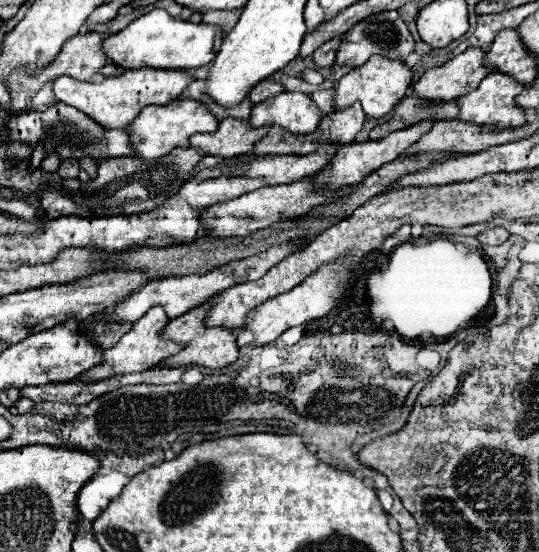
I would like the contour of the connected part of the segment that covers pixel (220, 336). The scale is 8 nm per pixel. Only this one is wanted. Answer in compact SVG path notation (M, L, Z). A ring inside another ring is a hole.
M199 305L191 311L187 311L185 315L173 319L163 333L165 339L175 339L185 343L185 349L179 351L177 355L173 355L171 359L167 359L165 363L161 363L161 367L183 367L183 365L201 365L201 367L209 367L209 369L223 369L231 363L237 361L239 357L239 347L237 347L237 337L233 331L225 329L225 327L205 327L205 307Z

